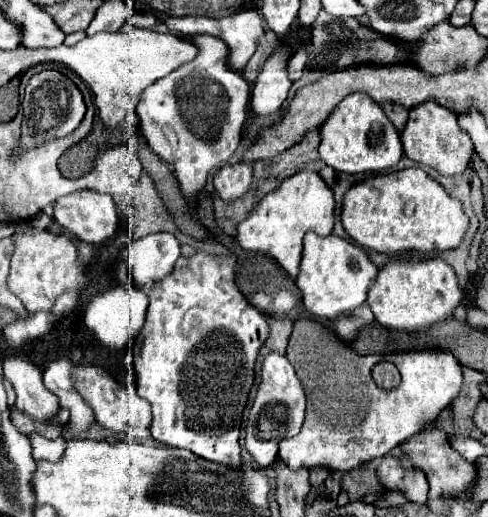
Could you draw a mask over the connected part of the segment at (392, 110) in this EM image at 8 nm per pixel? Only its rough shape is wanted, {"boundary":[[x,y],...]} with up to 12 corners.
{"boundary":[[386,103],[382,109],[402,133],[408,121],[408,109],[398,103]]}

